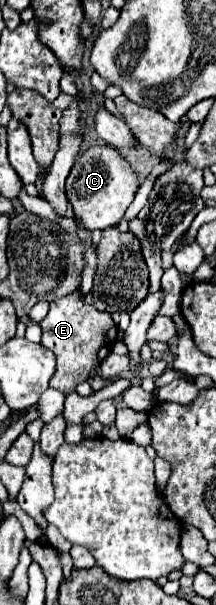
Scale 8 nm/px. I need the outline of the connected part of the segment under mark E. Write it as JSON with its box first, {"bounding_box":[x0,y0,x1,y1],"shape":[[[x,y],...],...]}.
{"bounding_box":[39,288,119,396],"shape":[[[77,288],[75,292],[63,298],[55,298],[51,302],[49,314],[39,324],[43,328],[41,344],[57,356],[57,370],[49,382],[49,388],[55,388],[63,392],[65,396],[75,392],[77,384],[87,382],[91,376],[91,370],[101,366],[101,362],[109,356],[119,332],[117,324],[113,322],[109,314],[99,312],[95,306],[85,302],[81,288]]]}

